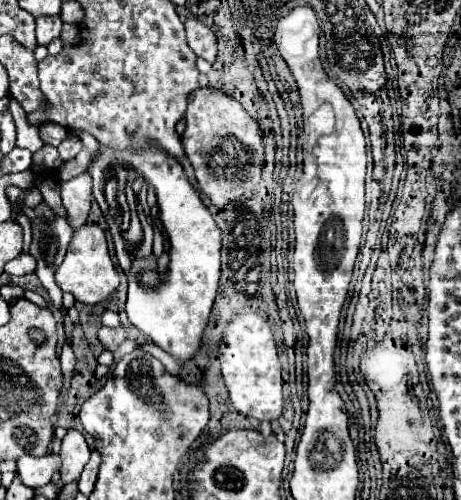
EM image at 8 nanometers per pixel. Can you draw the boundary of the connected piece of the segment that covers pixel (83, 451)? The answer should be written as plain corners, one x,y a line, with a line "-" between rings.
67,430
61,440
61,484
69,484
79,478
83,466
89,462
91,450
79,430

